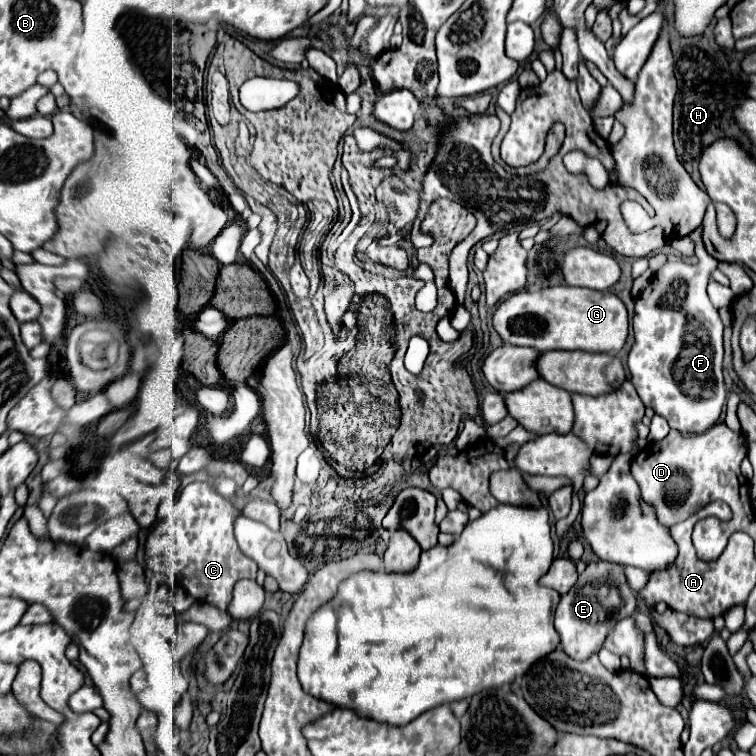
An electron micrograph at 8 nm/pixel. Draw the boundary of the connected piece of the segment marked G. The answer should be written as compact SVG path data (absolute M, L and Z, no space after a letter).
M568 285L542 291L518 291L496 305L492 327L504 343L532 347L536 351L582 349L590 353L618 353L628 337L628 313L612 293L576 289Z

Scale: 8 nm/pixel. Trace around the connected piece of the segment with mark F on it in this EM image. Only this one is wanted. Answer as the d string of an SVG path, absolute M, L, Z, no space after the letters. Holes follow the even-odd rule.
M696 229L692 239L696 241L698 261L666 261L636 299L632 317L634 345L628 355L632 383L636 383L644 405L652 407L656 415L662 415L672 429L684 435L704 433L716 425L726 403L722 377L724 325L706 293L710 273L718 267L718 261L706 253L702 229ZM680 291L686 291L686 299L682 301L682 307L676 309Z

